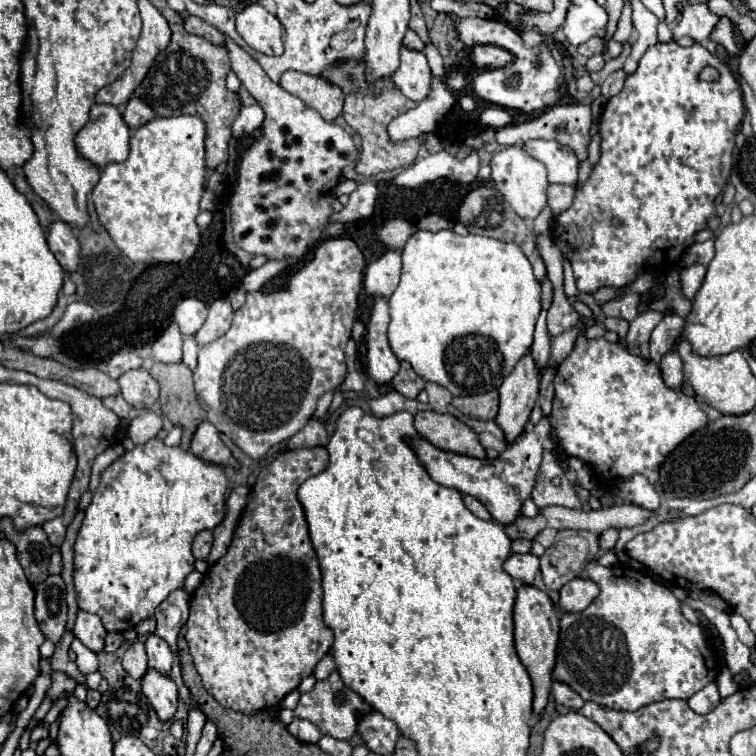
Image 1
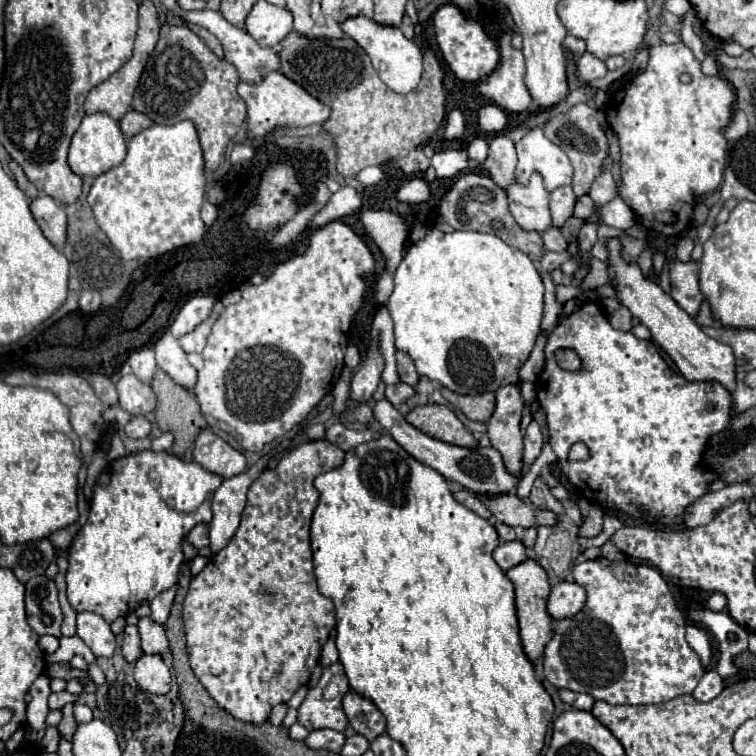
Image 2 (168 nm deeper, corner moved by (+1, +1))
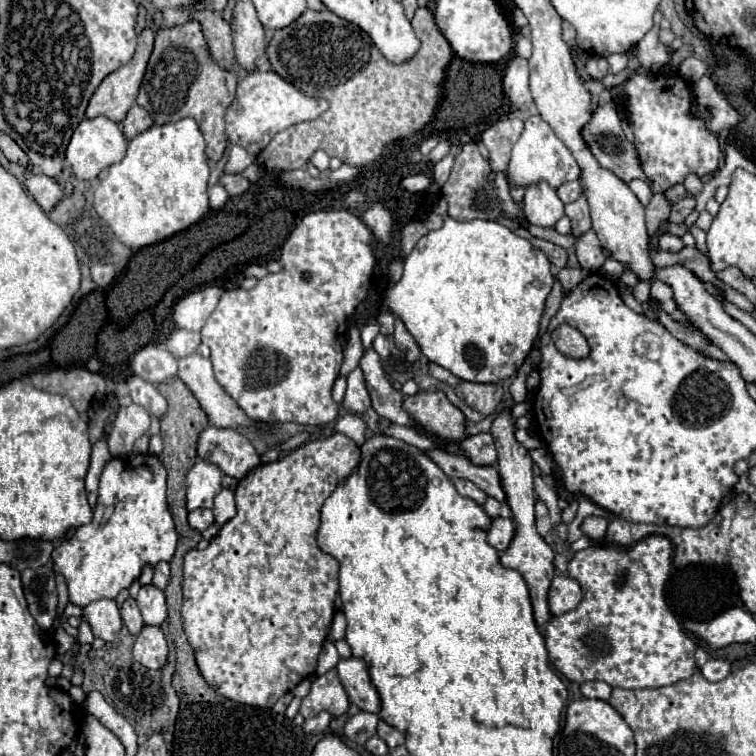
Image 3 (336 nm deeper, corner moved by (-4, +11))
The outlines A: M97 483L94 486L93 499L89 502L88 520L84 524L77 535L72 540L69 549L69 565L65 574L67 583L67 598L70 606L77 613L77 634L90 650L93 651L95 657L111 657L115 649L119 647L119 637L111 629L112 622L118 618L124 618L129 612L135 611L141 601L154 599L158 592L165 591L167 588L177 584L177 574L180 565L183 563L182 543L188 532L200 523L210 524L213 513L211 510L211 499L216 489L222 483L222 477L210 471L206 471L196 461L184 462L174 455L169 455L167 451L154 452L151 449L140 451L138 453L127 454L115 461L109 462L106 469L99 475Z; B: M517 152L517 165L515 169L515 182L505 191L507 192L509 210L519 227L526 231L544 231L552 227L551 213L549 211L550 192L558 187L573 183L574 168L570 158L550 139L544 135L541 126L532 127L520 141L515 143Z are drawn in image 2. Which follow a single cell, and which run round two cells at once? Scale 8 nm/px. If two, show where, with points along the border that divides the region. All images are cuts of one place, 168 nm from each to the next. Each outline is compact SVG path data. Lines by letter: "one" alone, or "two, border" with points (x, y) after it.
A: two, border (77, 613), (81, 610), (97, 612), (110, 624)
B: two, border (515, 182), (526, 183), (534, 173), (537, 173), (541, 177), (543, 186), (549, 192)

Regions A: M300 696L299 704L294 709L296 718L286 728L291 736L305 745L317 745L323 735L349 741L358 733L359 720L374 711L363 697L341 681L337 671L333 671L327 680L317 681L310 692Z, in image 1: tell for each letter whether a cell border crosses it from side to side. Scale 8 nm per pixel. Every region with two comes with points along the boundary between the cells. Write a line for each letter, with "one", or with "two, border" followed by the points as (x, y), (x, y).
A: two, border (296, 718), (303, 717), (309, 719), (324, 734)

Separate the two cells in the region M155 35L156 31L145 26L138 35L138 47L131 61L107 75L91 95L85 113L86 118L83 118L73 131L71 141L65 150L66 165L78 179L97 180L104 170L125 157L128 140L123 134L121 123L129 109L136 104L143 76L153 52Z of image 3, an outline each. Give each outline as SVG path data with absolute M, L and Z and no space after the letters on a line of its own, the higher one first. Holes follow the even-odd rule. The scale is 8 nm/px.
M145 26L138 35L138 47L131 61L128 61L126 65L107 75L98 85L97 89L95 89L93 95L91 95L85 113L86 118L104 116L112 119L117 124L121 124L124 121L129 109L136 104L143 76L145 76L147 64L153 52L155 35L156 31L151 27Z
M104 116L83 118L71 137L65 150L66 165L70 171L82 180L97 180L97 178L113 163L119 163L125 157L128 140L123 134L121 124Z

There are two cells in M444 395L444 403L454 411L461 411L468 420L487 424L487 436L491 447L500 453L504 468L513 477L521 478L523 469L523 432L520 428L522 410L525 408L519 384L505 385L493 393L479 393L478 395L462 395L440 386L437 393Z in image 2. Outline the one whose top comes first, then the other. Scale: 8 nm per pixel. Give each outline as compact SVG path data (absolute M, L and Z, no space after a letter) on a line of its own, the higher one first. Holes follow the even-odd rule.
M519 384L505 385L495 391L496 407L487 422L491 447L500 453L504 468L513 477L521 478L523 469L523 432L520 428L525 408Z
M440 386L437 393L444 395L444 403L454 411L461 411L468 420L487 424L496 407L495 392L479 393L478 395L462 395Z

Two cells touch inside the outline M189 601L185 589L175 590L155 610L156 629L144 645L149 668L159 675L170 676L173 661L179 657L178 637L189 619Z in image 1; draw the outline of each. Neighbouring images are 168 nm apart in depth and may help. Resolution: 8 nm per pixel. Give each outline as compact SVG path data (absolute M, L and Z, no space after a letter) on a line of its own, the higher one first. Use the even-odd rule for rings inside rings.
M185 589L175 590L155 610L154 634L167 642L176 657L179 657L178 637L189 619L190 595Z
M150 633L144 645L149 668L159 672L159 675L170 676L176 655L169 648L167 642L157 634Z

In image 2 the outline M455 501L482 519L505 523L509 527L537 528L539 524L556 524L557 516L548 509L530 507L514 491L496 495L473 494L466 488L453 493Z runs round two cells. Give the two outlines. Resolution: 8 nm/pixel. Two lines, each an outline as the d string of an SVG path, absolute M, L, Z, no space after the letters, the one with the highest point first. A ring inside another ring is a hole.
M462 488L460 491L453 493L453 496L455 501L470 509L470 511L473 511L478 517L492 521L493 515L491 515L491 512L487 509L486 505L484 505L484 503L473 494L473 492L467 491L466 488Z
M514 491L496 495L475 494L493 515L494 522L505 523L509 527L537 528L539 524L556 524L557 516L548 509L530 507L516 497Z

